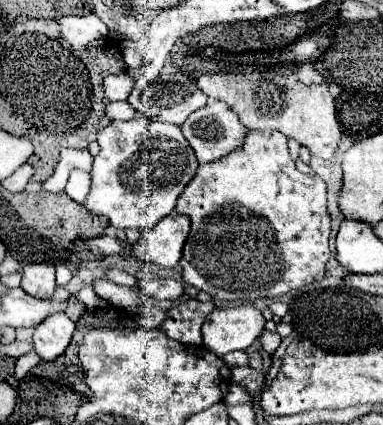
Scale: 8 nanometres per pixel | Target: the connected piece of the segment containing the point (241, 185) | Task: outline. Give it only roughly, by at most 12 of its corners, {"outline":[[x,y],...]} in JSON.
{"outline":[[278,131],[200,165],[184,281],[280,297],[330,259],[326,183]]}

